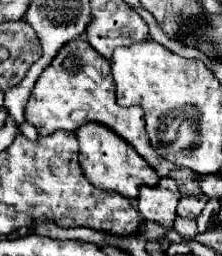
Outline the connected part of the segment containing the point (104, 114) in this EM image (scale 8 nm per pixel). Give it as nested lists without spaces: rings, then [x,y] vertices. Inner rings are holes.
[[[73,40],[67,46],[63,46],[63,50],[55,56],[51,66],[43,70],[43,74],[39,76],[39,80],[37,80],[33,92],[31,92],[31,98],[27,102],[25,120],[31,122],[41,136],[53,134],[55,130],[77,132],[79,126],[83,126],[87,122],[103,124],[109,130],[113,130],[117,136],[121,136],[125,142],[129,142],[135,148],[135,152],[141,154],[141,158],[145,158],[145,162],[149,162],[149,166],[161,178],[173,178],[179,184],[179,192],[183,196],[203,194],[201,188],[199,188],[201,176],[197,176],[189,168],[181,170],[179,166],[165,162],[151,148],[147,132],[145,132],[143,110],[137,108],[137,106],[123,108],[115,102],[115,82],[113,82],[113,76],[111,76],[111,66],[85,40]],[[91,66],[97,70],[97,74],[87,72],[87,68],[91,68]]]

